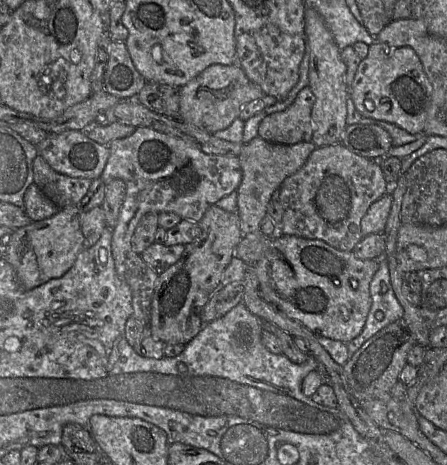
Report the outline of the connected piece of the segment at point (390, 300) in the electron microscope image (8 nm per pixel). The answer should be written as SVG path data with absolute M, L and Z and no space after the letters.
M375 276L370 283L372 305L364 328L355 339L346 343L349 358L373 335L403 317L403 308L394 294L392 285L386 285L387 291L385 293L382 293L382 291L376 292L378 282L374 279Z

